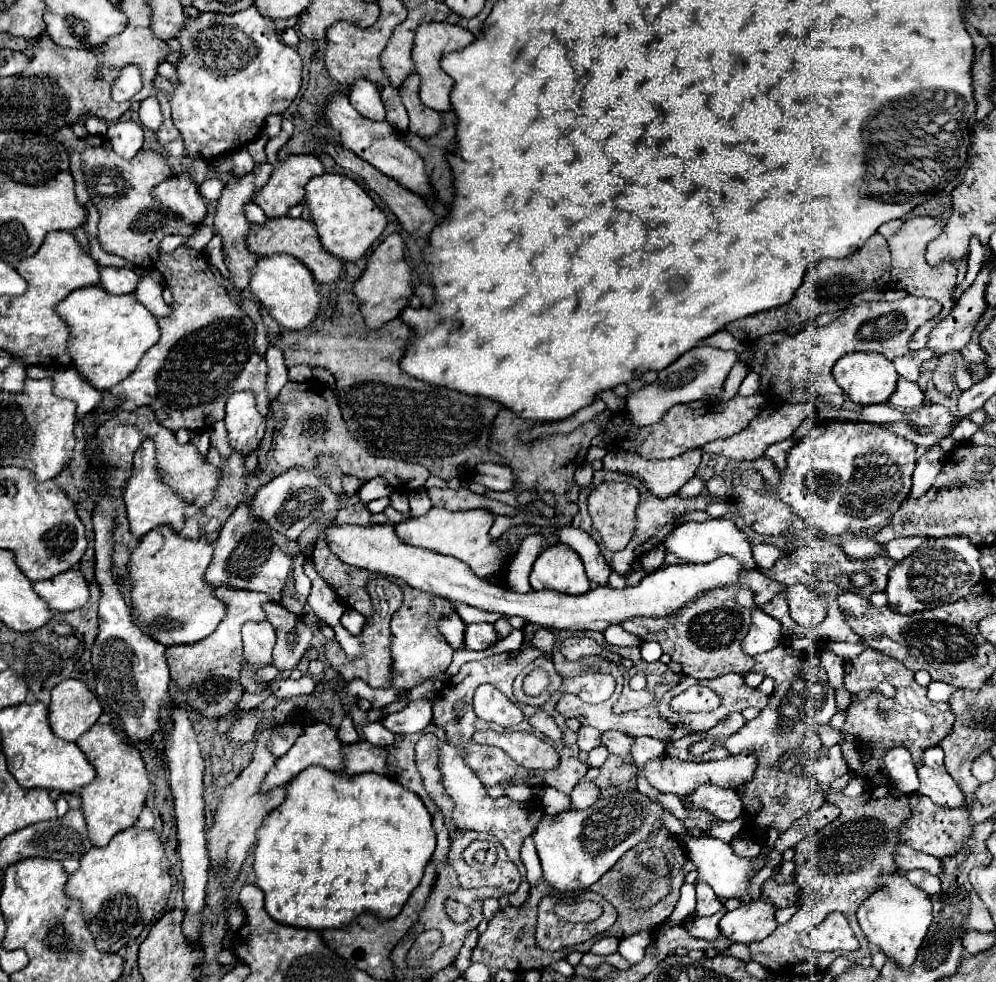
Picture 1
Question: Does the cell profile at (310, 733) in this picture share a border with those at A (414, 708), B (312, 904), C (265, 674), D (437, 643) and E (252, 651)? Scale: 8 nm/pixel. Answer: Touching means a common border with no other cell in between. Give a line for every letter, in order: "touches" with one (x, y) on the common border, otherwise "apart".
A: apart
B: touches (315, 766)
C: apart
D: apart
E: apart

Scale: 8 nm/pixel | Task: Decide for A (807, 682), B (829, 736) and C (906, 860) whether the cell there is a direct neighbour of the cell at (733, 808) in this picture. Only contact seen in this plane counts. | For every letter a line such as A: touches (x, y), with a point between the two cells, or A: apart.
A: touches (741, 800)
B: apart
C: apart

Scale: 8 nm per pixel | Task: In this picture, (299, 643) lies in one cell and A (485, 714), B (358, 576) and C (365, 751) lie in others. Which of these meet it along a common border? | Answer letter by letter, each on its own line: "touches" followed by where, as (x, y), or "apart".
A: apart
B: apart
C: apart

